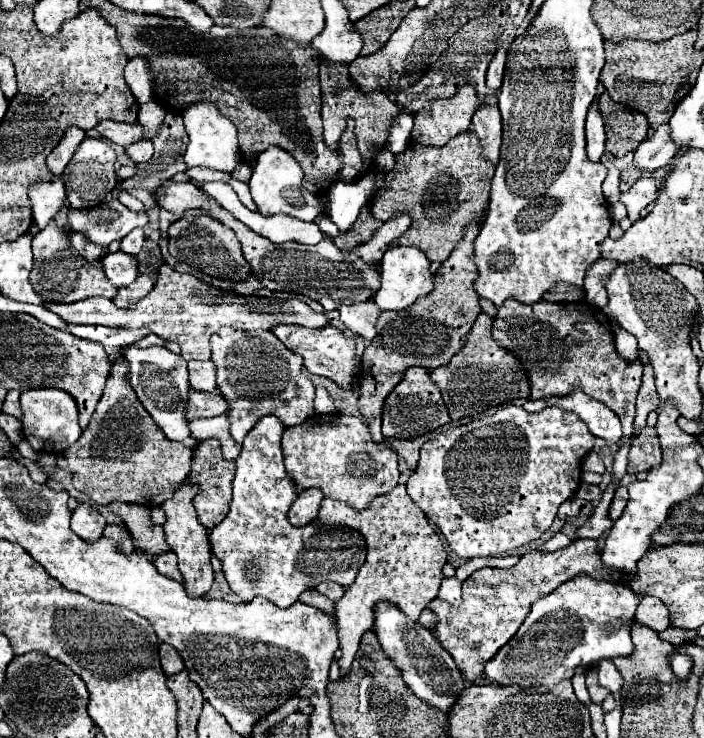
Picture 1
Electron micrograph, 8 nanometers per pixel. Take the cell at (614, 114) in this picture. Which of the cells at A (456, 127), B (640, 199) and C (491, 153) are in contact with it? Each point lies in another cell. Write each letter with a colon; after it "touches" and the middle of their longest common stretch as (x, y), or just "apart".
A: apart
B: apart
C: apart

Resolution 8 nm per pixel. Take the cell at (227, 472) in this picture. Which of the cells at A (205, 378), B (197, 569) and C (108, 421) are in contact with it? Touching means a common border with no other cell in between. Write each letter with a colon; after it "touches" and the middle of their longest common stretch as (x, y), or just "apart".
A: apart
B: touches (194, 506)
C: touches (190, 466)

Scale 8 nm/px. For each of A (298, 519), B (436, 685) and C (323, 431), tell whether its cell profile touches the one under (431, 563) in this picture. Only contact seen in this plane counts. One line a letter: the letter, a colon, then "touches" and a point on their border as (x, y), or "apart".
A: touches (319, 508)
B: touches (397, 609)
C: touches (366, 505)

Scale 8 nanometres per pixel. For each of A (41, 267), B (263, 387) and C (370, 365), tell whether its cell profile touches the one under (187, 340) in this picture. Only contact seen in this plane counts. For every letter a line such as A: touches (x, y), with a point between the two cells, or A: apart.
A: touches (79, 300)
B: touches (235, 329)
C: apart

